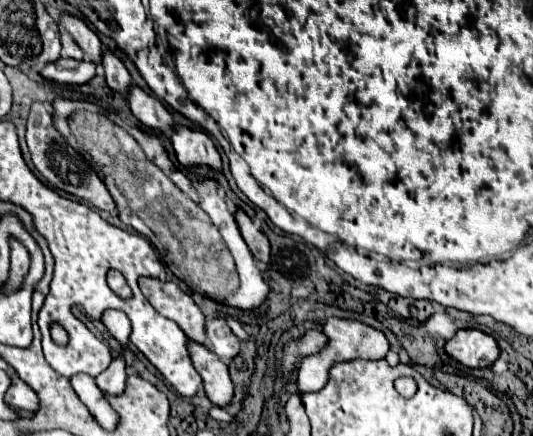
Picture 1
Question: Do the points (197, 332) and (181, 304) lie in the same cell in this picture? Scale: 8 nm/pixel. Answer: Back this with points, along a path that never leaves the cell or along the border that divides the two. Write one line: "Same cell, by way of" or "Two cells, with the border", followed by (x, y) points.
Same cell, by way of (190, 332)

